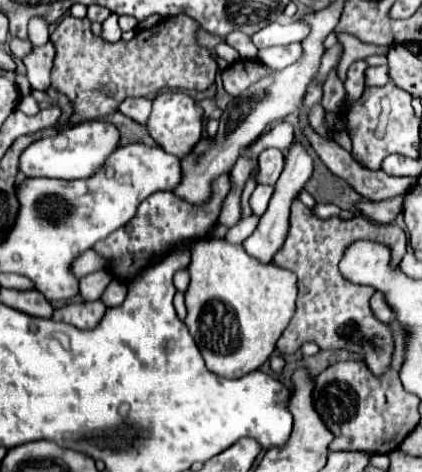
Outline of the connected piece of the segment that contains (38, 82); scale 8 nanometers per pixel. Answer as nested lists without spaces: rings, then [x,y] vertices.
[[[48,42],[46,46],[34,48],[32,54],[24,58],[26,72],[28,72],[28,82],[32,90],[46,90],[50,86],[50,72],[54,62],[54,46]]]

